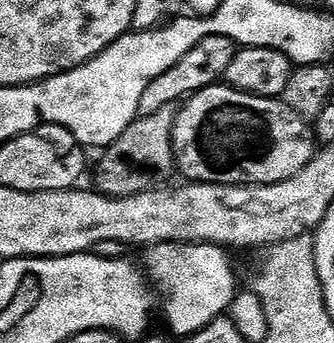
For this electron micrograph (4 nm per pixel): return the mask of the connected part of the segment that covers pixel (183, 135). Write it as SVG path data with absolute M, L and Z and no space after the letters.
M220 82L214 84L211 88L206 88L200 92L194 92L193 95L182 101L181 107L175 113L175 125L173 126L173 150L175 151L175 166L181 173L183 171L183 180L194 182L196 184L276 184L285 182L293 178L293 174L301 174L305 166L315 156L317 151L317 141L315 139L315 129L302 116L297 115L289 106L284 104L282 99L272 98L270 96L254 96L254 94L245 94L238 92L235 88L227 87L226 83Z

